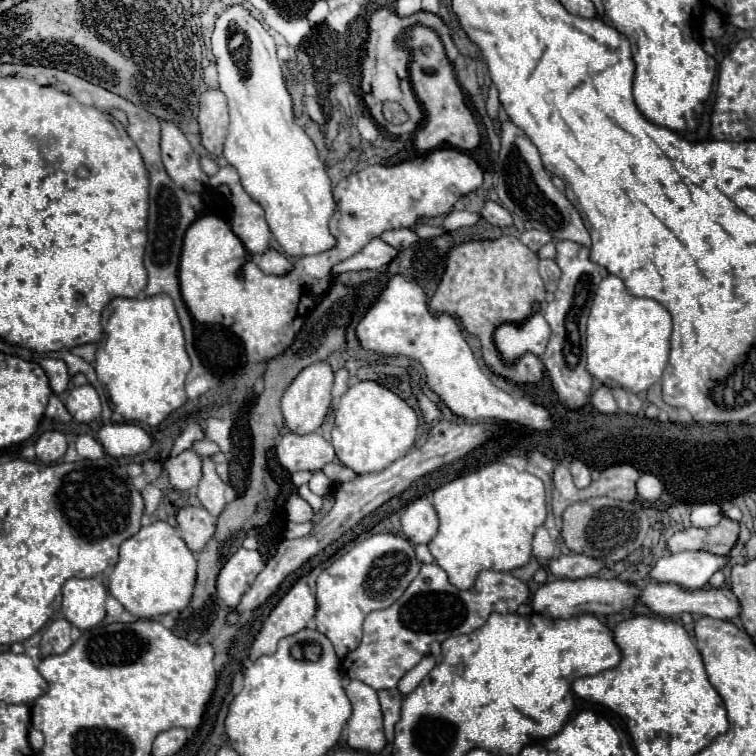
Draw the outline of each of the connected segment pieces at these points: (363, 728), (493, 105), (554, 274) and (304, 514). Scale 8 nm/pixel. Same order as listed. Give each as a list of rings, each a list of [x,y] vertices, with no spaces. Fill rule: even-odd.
[[[351,680],[345,692],[353,704],[353,714],[347,722],[347,744],[359,752],[381,752],[385,734],[377,692],[361,680]]]
[[[491,86],[489,98],[487,98],[487,114],[489,114],[489,118],[495,120],[495,122],[499,122],[499,108],[501,108],[501,104],[499,104],[499,100],[497,100],[497,90],[495,90],[495,86]]]
[[[539,260],[539,274],[541,274],[543,282],[545,282],[545,288],[549,292],[553,292],[555,286],[557,286],[557,280],[561,276],[561,270],[555,264],[555,260]]]
[[[291,494],[285,502],[285,510],[291,522],[307,522],[313,518],[313,510],[307,500],[303,500],[299,494]]]

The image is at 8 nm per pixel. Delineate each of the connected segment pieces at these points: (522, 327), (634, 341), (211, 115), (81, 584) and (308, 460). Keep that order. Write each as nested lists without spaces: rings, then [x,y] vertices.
[[[541,312],[529,316],[523,324],[505,322],[493,332],[495,346],[507,364],[513,364],[515,360],[519,360],[519,356],[527,352],[541,356],[547,348],[549,336],[551,328],[541,316]]]
[[[607,276],[601,280],[587,322],[587,372],[601,384],[645,392],[663,377],[669,358],[671,314],[651,298],[633,298],[623,280]]]
[[[205,90],[199,98],[199,138],[211,156],[221,156],[227,138],[227,100],[219,90]]]
[[[71,578],[63,584],[65,618],[79,630],[97,626],[105,618],[107,590],[97,578]]]
[[[289,432],[277,444],[277,460],[289,474],[299,470],[319,472],[327,462],[335,460],[335,450],[317,432],[307,436]]]

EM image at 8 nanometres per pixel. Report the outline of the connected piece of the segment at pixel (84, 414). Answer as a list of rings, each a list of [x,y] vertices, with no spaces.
[[[91,384],[73,388],[67,398],[67,410],[77,422],[91,422],[101,414],[101,400],[97,390]]]

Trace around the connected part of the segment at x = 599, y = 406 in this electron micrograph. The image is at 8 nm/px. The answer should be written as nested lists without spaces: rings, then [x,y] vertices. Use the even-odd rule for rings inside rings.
[[[601,386],[601,388],[597,388],[591,394],[591,404],[593,404],[595,410],[599,410],[603,414],[617,412],[617,404],[615,404],[615,400],[613,400],[613,396],[611,396],[611,392],[609,392],[607,386]]]

